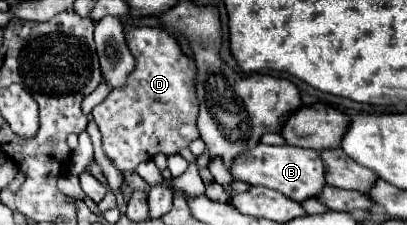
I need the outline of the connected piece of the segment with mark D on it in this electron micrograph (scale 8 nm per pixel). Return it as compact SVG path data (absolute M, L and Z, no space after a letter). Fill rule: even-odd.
M138 27L126 31L128 47L136 59L136 69L124 89L114 89L94 107L92 119L102 133L104 155L122 173L138 163L154 159L158 153L170 157L198 139L198 99L196 65L182 51L178 41L162 29Z

